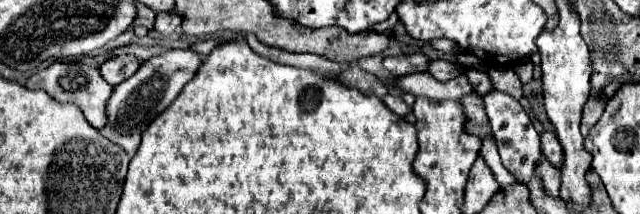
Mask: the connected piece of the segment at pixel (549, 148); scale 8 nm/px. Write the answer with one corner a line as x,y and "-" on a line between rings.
542,131
540,133
540,149
542,149
542,155
554,167
558,167
558,163
562,163
562,147
560,147
560,143
558,143
558,139
552,131

